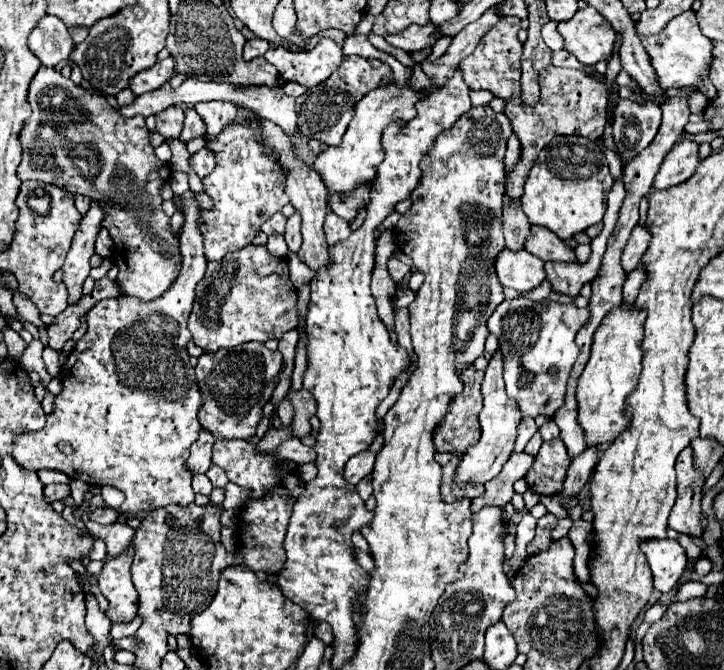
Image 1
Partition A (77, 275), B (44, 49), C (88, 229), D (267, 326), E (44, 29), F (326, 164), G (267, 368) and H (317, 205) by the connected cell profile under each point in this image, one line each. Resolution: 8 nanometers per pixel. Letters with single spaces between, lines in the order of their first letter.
A C
B E
D
F
G
H

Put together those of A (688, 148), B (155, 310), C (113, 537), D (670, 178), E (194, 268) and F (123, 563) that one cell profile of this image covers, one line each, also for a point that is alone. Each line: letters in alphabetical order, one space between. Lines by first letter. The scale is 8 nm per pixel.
A D
B E
C
F

